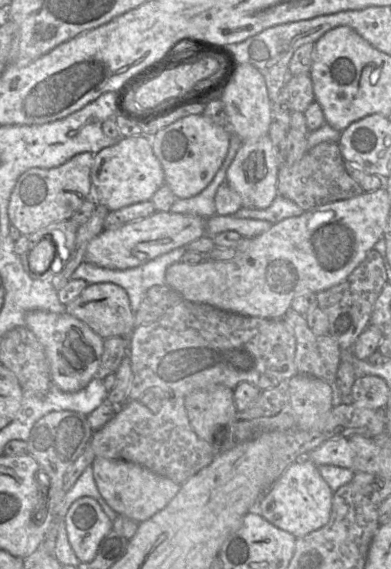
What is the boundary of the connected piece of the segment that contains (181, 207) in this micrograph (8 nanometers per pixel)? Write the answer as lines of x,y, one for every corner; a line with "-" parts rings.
229,150
220,169
208,186
194,197
177,199
170,211
173,213
197,215
204,219
216,214
215,195
218,187
226,181
226,173
233,159
228,159

